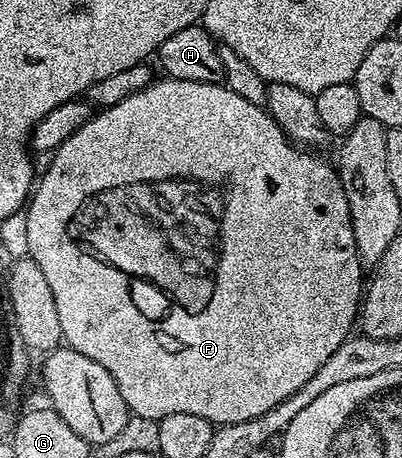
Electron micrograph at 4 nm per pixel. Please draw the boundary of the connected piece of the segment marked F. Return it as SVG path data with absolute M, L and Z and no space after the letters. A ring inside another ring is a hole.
M156 79L145 85L141 90L137 90L137 94L129 94L129 98L117 102L115 109L103 108L96 111L91 117L90 124L81 126L81 130L77 130L77 134L73 134L73 138L69 138L61 147L55 149L50 157L51 165L44 172L42 169L25 208L27 229L29 230L27 256L33 262L37 262L37 266L41 266L41 270L49 282L49 287L53 289L53 302L57 302L57 315L61 318L61 330L66 347L77 350L81 354L85 354L85 358L93 358L93 362L105 366L105 370L109 370L113 382L117 382L117 390L121 390L121 398L125 398L128 409L134 415L160 421L169 414L197 414L197 418L205 418L210 424L216 426L245 422L249 418L257 418L257 414L265 414L265 410L273 410L273 406L285 402L285 398L289 398L289 394L301 390L301 386L305 386L305 382L309 382L309 378L313 378L313 374L317 374L317 370L321 370L321 365L329 358L329 354L333 354L333 350L337 350L337 346L341 346L341 342L348 340L356 327L365 291L365 269L359 261L357 246L353 242L353 222L349 214L349 198L345 198L345 190L339 181L338 171L332 165L330 168L319 157L322 155L312 154L292 143L287 133L283 131L283 127L268 114L264 105L249 102L249 98L241 98L241 94L233 94L233 90L229 90L224 83L210 84L209 82L162 79Z

